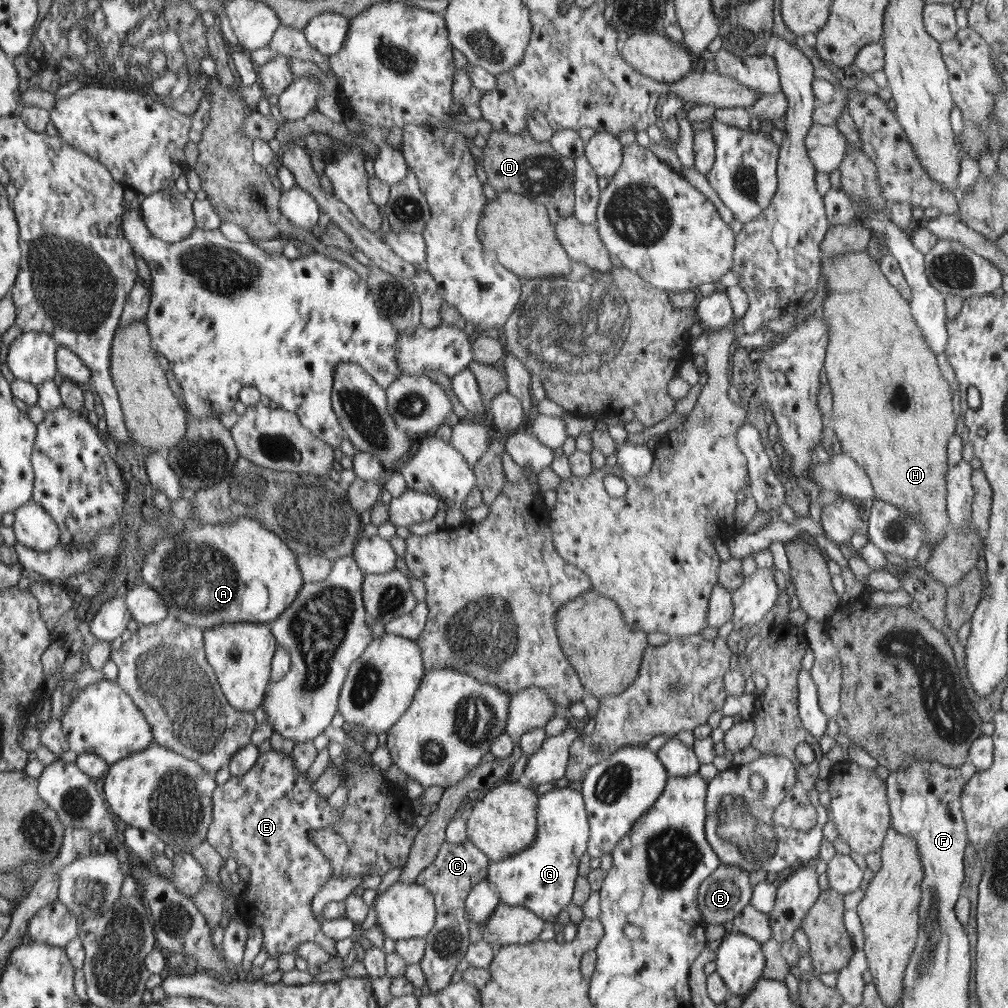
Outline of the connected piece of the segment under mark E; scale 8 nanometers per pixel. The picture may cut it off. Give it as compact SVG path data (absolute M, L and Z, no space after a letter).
M274 749L260 754L256 764L244 776L231 776L226 784L218 786L213 799L214 818L207 841L223 859L232 858L238 866L246 866L250 871L250 882L240 895L238 910L241 920L248 922L248 926L257 925L264 930L261 948L266 949L271 957L296 952L298 945L315 942L331 956L337 956L337 940L322 934L323 930L320 930L320 924L314 920L310 910L312 898L330 880L333 866L316 847L309 832L336 824L340 820L340 812L332 812L334 808L326 802L326 797L314 792L312 784L306 780L306 773L296 770L292 755L286 756Z

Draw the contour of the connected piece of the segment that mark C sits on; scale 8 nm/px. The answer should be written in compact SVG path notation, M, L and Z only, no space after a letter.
M468 839L458 844L444 842L435 859L416 878L416 883L428 888L436 899L436 924L432 932L425 936L425 953L419 962L433 993L450 984L456 965L465 958L471 943L465 900L470 890L485 879L489 861Z

